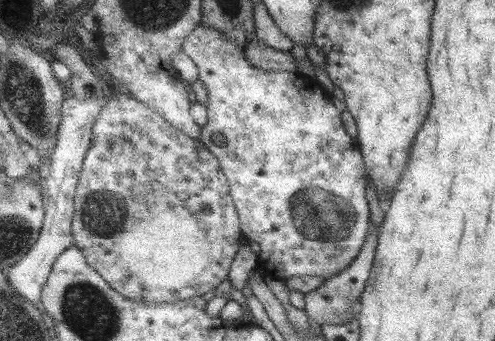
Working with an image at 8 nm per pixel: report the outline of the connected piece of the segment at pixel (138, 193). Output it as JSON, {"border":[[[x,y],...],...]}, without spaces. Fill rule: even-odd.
{"border":[[[112,92],[112,99],[104,107],[99,120],[94,127],[94,142],[85,160],[77,194],[77,212],[74,221],[76,244],[87,254],[92,266],[130,299],[146,301],[146,303],[178,303],[196,297],[202,297],[212,290],[216,290],[226,278],[230,276],[234,261],[238,257],[243,238],[243,219],[239,207],[232,196],[231,182],[224,172],[223,163],[218,155],[208,148],[208,145],[198,138],[192,137],[182,129],[175,127],[159,111],[148,106],[140,99],[134,98],[131,93],[118,94]]]}

